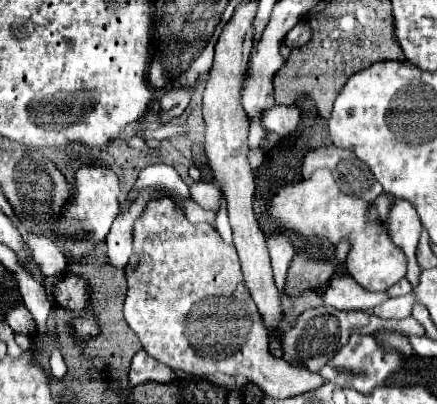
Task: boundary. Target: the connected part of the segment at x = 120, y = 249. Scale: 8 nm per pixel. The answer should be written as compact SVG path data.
M145 190L135 202L133 206L129 208L127 214L123 216L117 216L107 238L105 238L105 244L107 244L107 260L113 268L125 268L127 262L129 262L129 256L131 256L131 234L133 234L133 222L141 216L145 204L155 198L155 190Z

